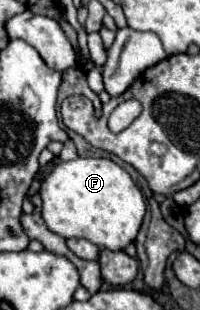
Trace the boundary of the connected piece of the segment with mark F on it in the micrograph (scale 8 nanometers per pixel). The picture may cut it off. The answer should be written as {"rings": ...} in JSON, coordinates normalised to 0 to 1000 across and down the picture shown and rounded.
{"rings":[[[390,506],[290,526],[200,603],[210,700],[240,739],[320,771],[420,765],[500,803],[620,810],[680,771],[730,655],[650,565],[560,513]]]}

